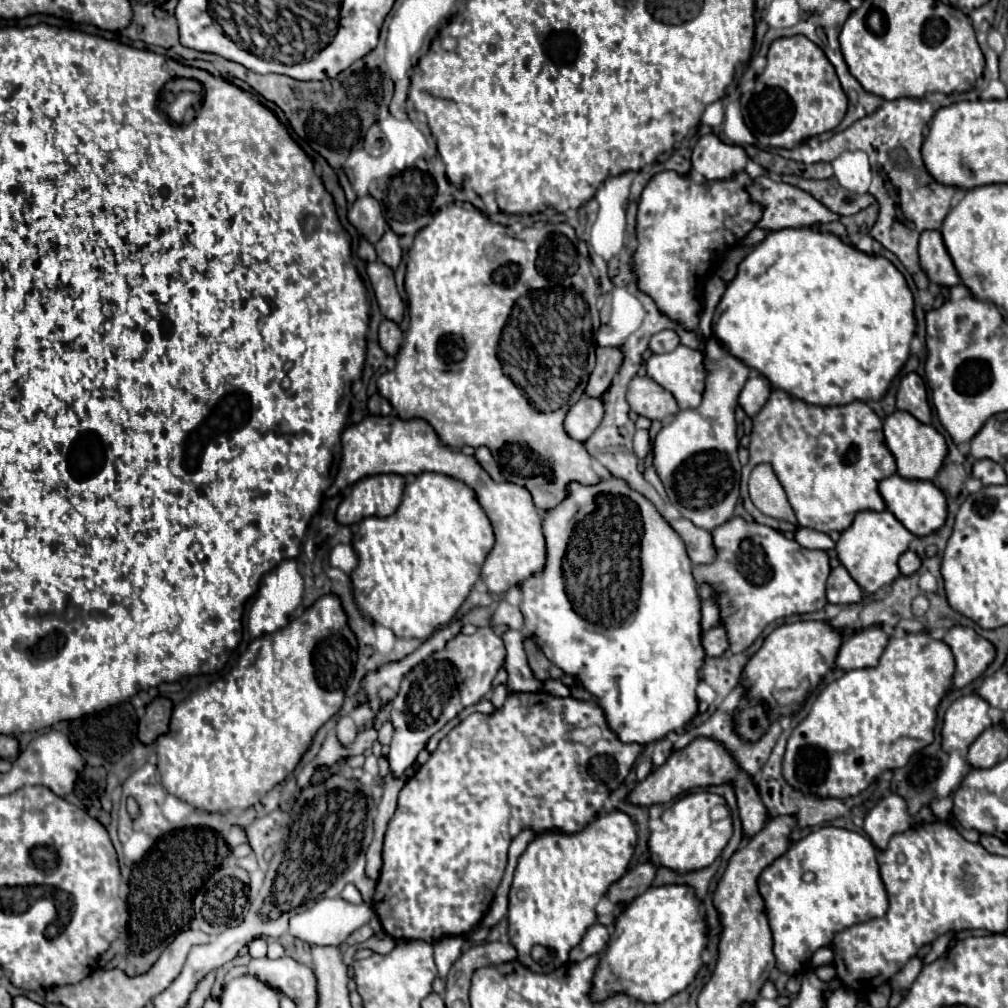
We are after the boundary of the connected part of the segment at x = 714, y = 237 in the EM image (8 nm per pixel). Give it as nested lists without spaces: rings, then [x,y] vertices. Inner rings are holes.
[[[661,171],[641,191],[635,225],[637,249],[631,269],[635,271],[639,291],[655,301],[661,315],[667,315],[685,331],[699,333],[705,281],[715,273],[725,251],[741,245],[763,215],[763,207],[749,197],[747,181],[749,175],[745,171],[735,173],[727,181],[709,181],[707,185],[695,183],[691,175]],[[661,293],[663,297],[657,297]]]

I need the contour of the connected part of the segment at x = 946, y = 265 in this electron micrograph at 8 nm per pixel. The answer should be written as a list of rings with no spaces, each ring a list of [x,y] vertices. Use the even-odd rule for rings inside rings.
[[[923,231],[921,233],[919,257],[921,257],[921,267],[925,269],[925,273],[929,275],[929,279],[933,283],[953,287],[961,281],[939,231]]]

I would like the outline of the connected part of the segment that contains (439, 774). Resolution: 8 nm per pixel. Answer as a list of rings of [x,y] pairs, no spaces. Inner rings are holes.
[[[545,691],[511,693],[507,697],[505,705],[501,709],[497,709],[495,713],[491,713],[491,715],[483,715],[483,713],[469,715],[455,729],[451,729],[451,733],[439,743],[437,751],[429,757],[429,761],[405,783],[405,787],[399,793],[399,805],[397,805],[395,817],[391,819],[387,835],[385,835],[383,869],[381,869],[381,877],[377,881],[377,891],[373,897],[373,907],[375,907],[375,911],[383,923],[383,929],[395,939],[407,939],[407,941],[421,939],[427,943],[435,943],[445,935],[465,935],[467,931],[471,931],[471,927],[483,919],[483,915],[487,913],[487,909],[493,903],[495,889],[499,887],[503,871],[507,867],[507,849],[509,849],[511,839],[525,827],[533,827],[533,831],[537,831],[537,833],[551,831],[551,829],[559,829],[563,833],[581,831],[603,809],[605,799],[625,781],[625,777],[629,775],[639,753],[641,753],[639,745],[635,745],[635,743],[625,745],[615,737],[615,733],[607,727],[605,715],[603,715],[603,711],[595,699],[591,699],[591,701],[577,701],[573,697],[563,699],[563,697],[547,695]],[[577,733],[579,733],[579,737],[583,733],[587,733],[589,739],[585,739],[585,741],[573,739],[573,737],[577,737]]]

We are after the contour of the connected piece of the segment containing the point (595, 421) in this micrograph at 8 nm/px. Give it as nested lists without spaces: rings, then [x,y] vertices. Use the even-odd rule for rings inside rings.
[[[581,397],[565,417],[565,431],[577,441],[587,441],[591,433],[599,427],[601,419],[603,419],[603,401]]]

